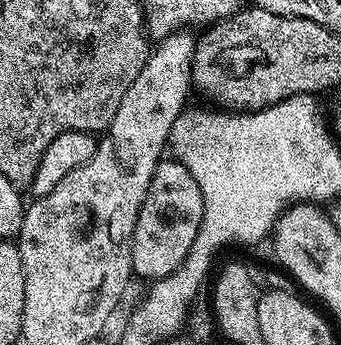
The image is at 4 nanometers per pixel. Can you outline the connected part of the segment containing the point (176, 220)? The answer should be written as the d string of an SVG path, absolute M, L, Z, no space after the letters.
M165 157L158 164L158 168L154 172L154 176L150 180L150 188L146 192L146 200L140 209L138 216L138 224L134 228L134 240L132 241L132 273L137 279L148 278L147 280L155 280L158 278L165 278L170 276L182 264L182 260L186 260L186 252L190 252L190 244L194 244L194 236L198 236L200 225L202 224L202 191L198 189L198 183L194 181L194 176L190 176L190 172L180 162L176 161L175 157Z

